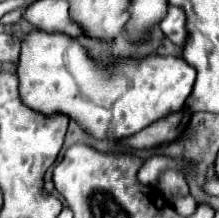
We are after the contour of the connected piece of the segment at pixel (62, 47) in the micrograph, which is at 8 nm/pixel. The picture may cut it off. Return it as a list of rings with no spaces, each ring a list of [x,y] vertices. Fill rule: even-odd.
[[[43,30],[31,32],[21,44],[21,58],[17,64],[19,76],[19,94],[21,100],[43,114],[61,112],[69,118],[77,120],[87,132],[97,138],[125,138],[143,130],[151,122],[167,116],[169,112],[181,110],[185,106],[187,96],[195,84],[195,68],[189,66],[183,58],[175,56],[149,56],[143,60],[127,60],[119,64],[115,70],[107,70],[91,62],[83,50],[83,46],[65,34],[47,34]]]

